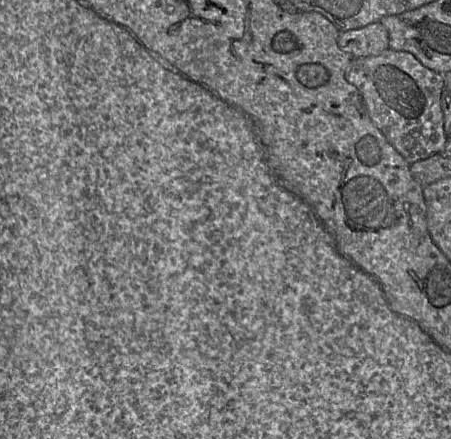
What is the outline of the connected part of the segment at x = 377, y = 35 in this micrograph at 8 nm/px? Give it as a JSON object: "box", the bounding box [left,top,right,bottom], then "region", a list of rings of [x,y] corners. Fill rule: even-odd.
{"box":[339,22,389,58],"region":[[[382,22],[340,32],[339,47],[354,58],[377,56],[389,49],[389,32]]]}

